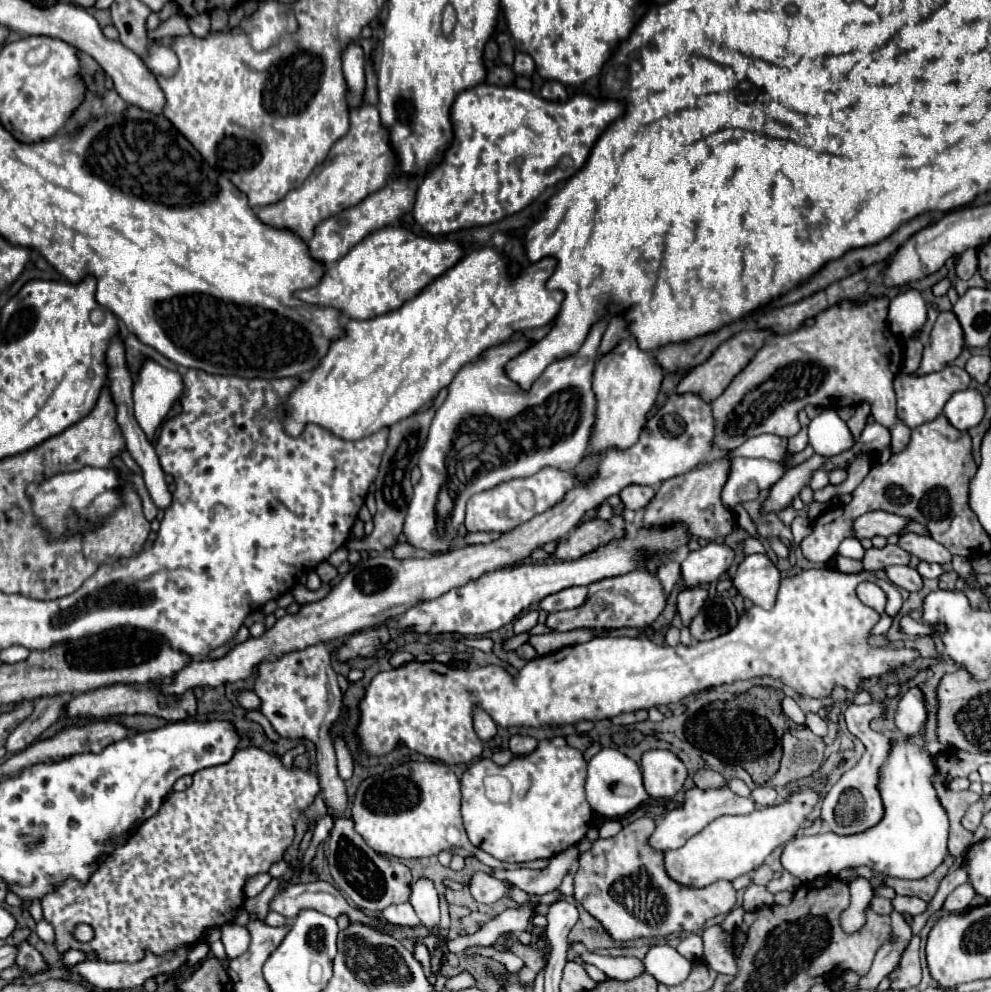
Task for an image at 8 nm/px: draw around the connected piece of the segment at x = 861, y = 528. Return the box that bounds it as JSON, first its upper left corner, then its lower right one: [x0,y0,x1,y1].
[853,511,911,539]

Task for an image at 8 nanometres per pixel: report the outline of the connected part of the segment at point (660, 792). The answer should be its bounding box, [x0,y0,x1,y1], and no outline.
[641,749,689,799]

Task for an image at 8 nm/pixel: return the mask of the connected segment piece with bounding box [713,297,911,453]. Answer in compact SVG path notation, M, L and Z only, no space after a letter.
M869 297L867 301L851 301L845 299L821 313L815 315L815 323L811 327L801 327L787 335L771 335L767 343L757 351L753 361L731 381L723 395L713 401L713 417L717 423L715 429L715 445L723 451L731 451L741 447L749 437L773 433L781 437L793 437L799 433L797 411L805 405L813 403L825 409L841 409L841 407L857 407L859 403L871 405L871 415L877 423L891 431L891 453L899 453L907 447L911 439L911 429L899 419L895 405L895 343L897 343L897 367L901 367L901 337L893 335L887 327L887 297Z

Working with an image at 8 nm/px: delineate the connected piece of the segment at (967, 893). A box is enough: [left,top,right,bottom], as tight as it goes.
[943,883,975,913]

